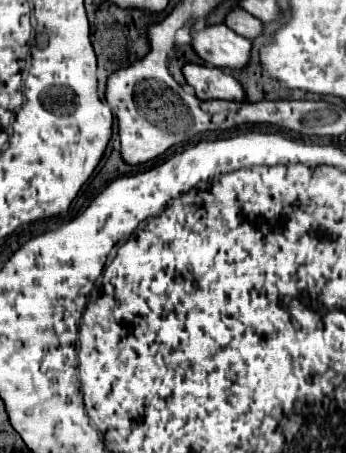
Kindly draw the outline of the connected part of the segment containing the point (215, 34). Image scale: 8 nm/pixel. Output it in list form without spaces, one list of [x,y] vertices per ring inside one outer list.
[[[224,23],[206,25],[202,29],[190,27],[194,51],[214,67],[234,67],[240,69],[250,59],[252,43],[246,37],[240,37]]]

